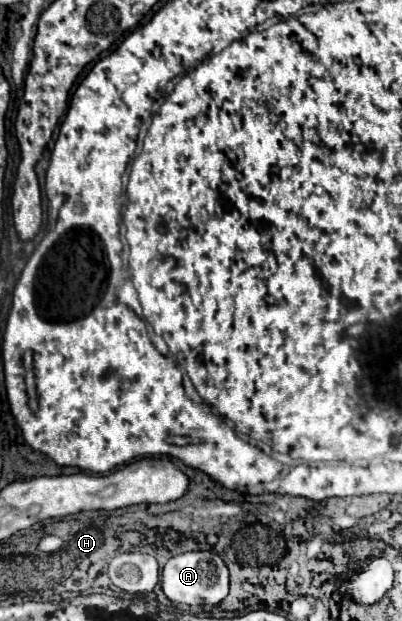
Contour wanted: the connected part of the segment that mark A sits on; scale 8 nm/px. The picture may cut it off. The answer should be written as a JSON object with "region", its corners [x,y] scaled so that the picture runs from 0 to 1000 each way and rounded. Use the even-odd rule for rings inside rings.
{"region":[[[475,887],[425,897],[400,919],[400,945],[420,968],[460,974],[540,974],[570,955],[572,928],[555,900],[525,887]]]}

